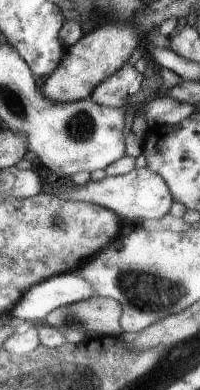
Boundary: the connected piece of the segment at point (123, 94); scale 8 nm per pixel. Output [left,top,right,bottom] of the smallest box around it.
[89,60,142,108]

